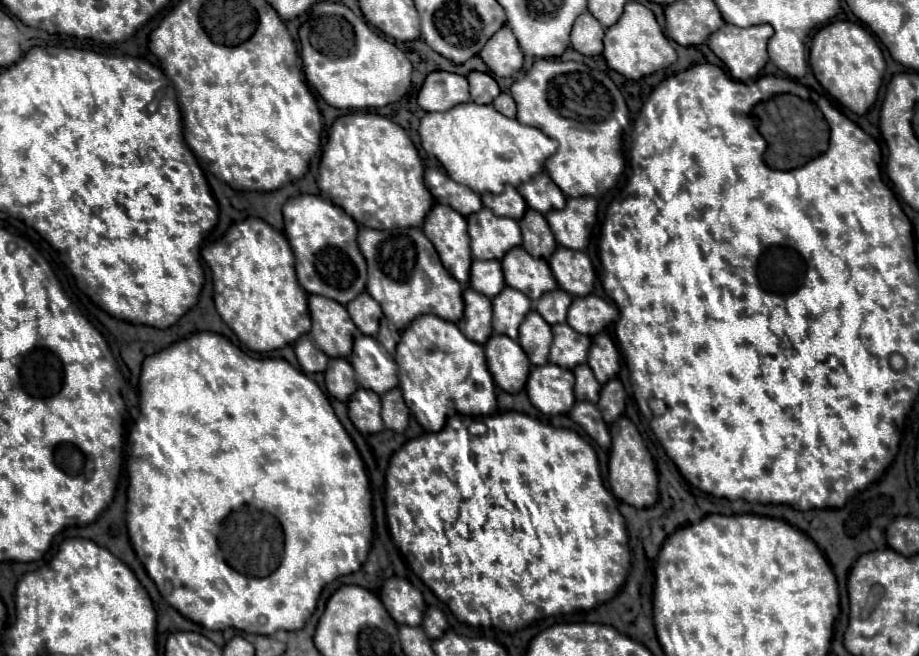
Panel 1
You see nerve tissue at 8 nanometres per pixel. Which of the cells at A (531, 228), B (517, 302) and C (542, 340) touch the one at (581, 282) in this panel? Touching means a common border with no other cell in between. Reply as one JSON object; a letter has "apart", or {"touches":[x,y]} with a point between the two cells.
{"A":{"touches":[552,252]},"B":"apart","C":"apart"}

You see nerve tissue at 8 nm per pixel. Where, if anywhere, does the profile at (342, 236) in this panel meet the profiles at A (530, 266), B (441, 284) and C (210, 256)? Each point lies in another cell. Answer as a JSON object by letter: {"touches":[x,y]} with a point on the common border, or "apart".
{"A":"apart","B":{"touches":[363,256]},"C":{"touches":[294,263]}}

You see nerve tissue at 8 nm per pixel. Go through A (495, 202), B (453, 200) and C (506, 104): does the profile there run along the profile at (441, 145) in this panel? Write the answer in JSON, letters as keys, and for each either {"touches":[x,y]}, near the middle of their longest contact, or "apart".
{"A":{"touches":[501,191]},"B":{"touches":[458,181]},"C":{"touches":[502,113]}}

